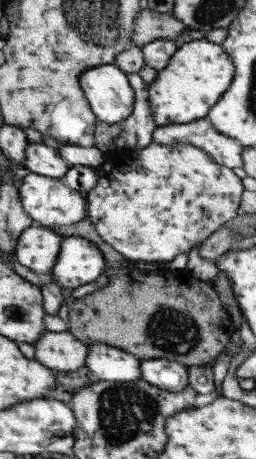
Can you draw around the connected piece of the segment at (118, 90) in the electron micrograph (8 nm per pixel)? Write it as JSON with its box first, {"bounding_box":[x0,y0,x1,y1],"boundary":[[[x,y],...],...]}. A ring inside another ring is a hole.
{"bounding_box":[79,64,135,124],"boundary":[[[105,64],[88,69],[79,79],[92,110],[102,122],[122,124],[134,112],[135,88],[118,65]]]}

